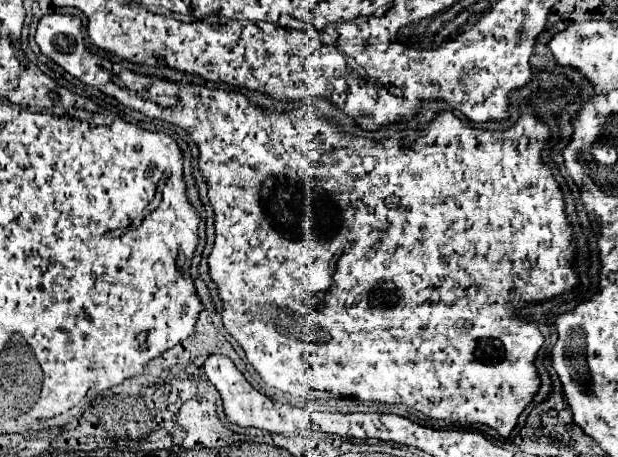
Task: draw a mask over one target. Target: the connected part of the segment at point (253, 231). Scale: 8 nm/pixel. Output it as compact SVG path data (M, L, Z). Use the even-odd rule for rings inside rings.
M43 16L37 24L35 42L41 54L51 58L55 64L59 64L71 76L79 78L83 84L99 88L103 94L119 100L125 108L137 110L149 118L165 120L189 132L189 136L199 148L199 170L207 180L207 196L215 214L215 246L207 262L209 276L217 284L219 298L223 302L223 326L245 350L249 364L255 368L255 372L263 378L265 384L301 398L307 398L307 394L317 390L329 392L333 396L349 396L367 402L403 404L429 418L489 426L497 430L503 438L511 434L519 414L531 404L535 392L539 390L541 380L533 360L539 348L543 346L543 336L539 336L537 326L513 318L513 312L519 306L523 306L519 300L551 298L573 290L579 282L577 272L573 270L577 256L573 244L573 230L565 216L563 194L551 170L545 168L539 158L539 150L545 146L551 132L539 118L533 116L533 110L527 104L521 110L519 122L505 132L477 130L465 124L465 120L453 116L451 112L443 112L431 122L431 126L425 127L425 136L413 138L409 143L409 138L397 136L377 142L369 138L353 138L341 134L335 124L323 120L317 112L309 110L309 104L303 104L299 110L293 110L289 114L275 114L249 104L247 98L237 92L207 90L205 86L175 84L159 80L155 76L133 74L125 68L119 68L119 64L115 62L87 52L81 36L79 16Z

